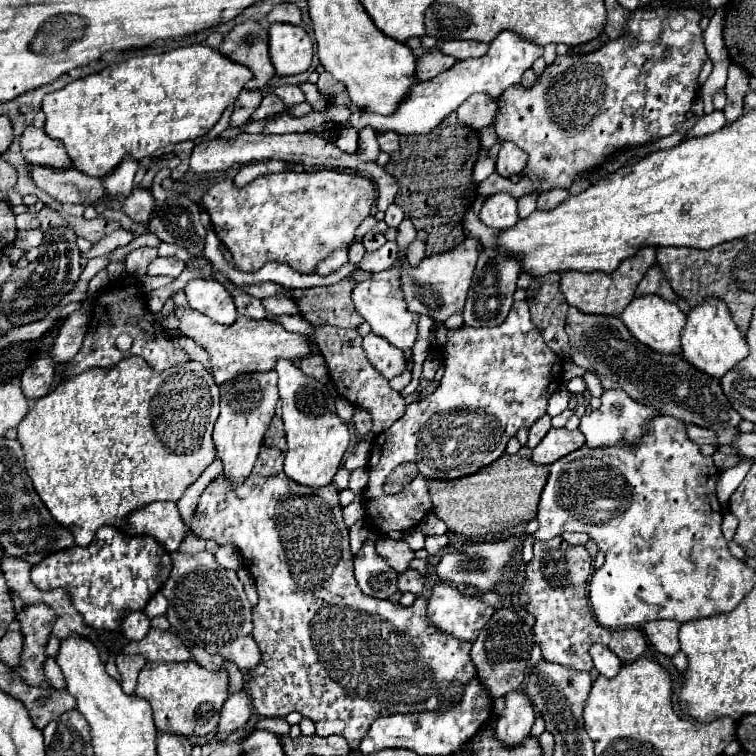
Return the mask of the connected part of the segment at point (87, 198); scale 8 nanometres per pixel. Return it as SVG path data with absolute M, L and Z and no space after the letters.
M27 166L29 176L37 184L39 190L47 192L57 202L71 202L71 204L91 204L99 200L105 192L97 178L85 176L77 168L55 170L49 166Z

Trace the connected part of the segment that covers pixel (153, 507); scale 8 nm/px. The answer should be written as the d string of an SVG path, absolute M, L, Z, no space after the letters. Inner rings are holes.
M153 502L137 512L129 514L125 520L125 534L147 534L157 538L169 552L177 550L187 534L185 524L177 512L175 502Z

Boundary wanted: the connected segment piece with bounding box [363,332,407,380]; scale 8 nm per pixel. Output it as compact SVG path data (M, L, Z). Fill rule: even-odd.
M367 334L363 338L363 350L369 358L369 362L387 378L391 380L393 376L401 374L407 360L403 356L403 352L399 348L393 348L393 344L389 344L385 338L377 336L377 334Z

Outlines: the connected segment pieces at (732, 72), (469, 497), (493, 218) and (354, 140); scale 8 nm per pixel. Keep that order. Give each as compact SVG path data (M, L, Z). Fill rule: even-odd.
M731 64L725 86L727 106L723 108L727 122L733 122L743 114L743 98L747 92L749 92L749 74L743 68L737 68L737 64Z
M523 446L517 454L503 454L501 460L495 460L489 468L481 468L473 476L463 476L461 480L429 480L429 498L433 512L451 532L481 538L535 518L547 474L549 466L533 464L531 450Z
M493 194L485 200L483 210L479 214L481 222L487 224L489 228L495 230L505 230L517 224L519 216L517 216L517 200L509 194Z
M343 123L339 129L339 136L336 140L337 147L347 153L356 152L358 149L358 133L346 123Z

